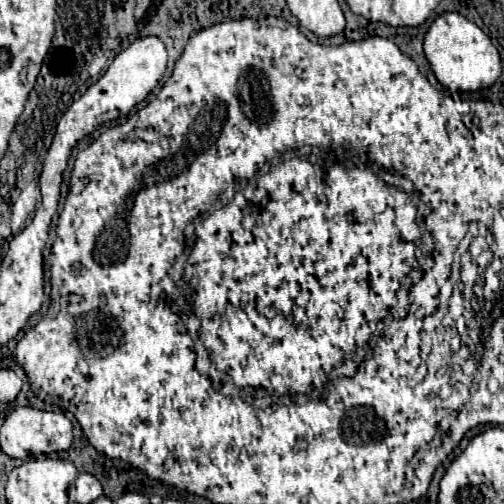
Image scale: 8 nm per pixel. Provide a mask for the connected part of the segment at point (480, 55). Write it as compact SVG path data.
M459 12L439 14L425 34L425 56L435 72L439 84L447 90L481 90L489 88L501 74L501 60L497 48L491 44L489 36L473 22L469 22Z

